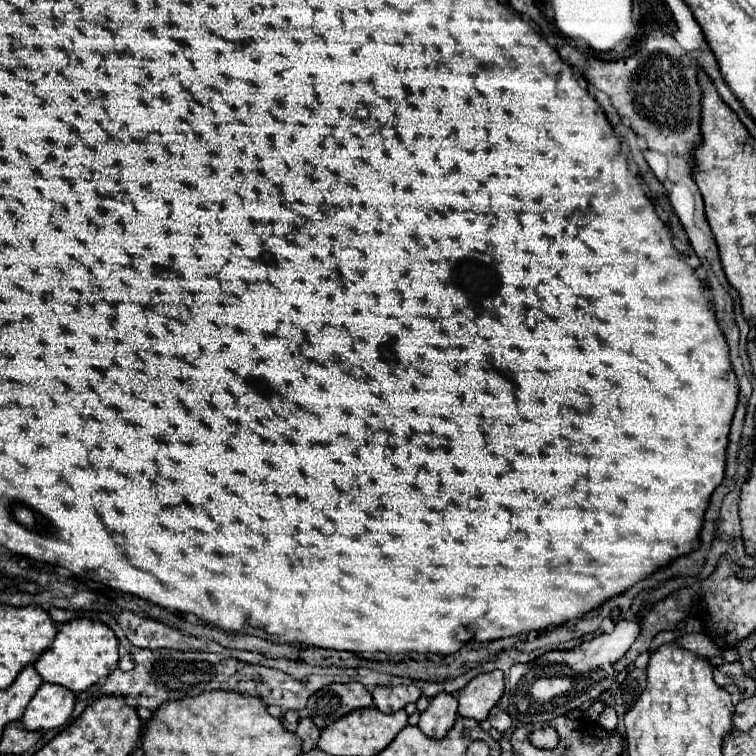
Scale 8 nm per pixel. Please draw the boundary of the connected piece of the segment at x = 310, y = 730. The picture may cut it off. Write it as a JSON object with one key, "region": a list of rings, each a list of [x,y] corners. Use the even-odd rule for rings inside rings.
{"region":[[[300,719],[296,735],[302,739],[302,751],[312,751],[316,749],[316,743],[320,739],[320,729],[310,723],[310,719]]]}

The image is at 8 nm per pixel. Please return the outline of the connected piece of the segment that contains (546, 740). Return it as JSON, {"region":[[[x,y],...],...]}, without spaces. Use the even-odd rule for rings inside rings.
{"region":[[[544,727],[544,729],[536,729],[532,735],[530,735],[530,741],[534,741],[536,747],[546,747],[546,745],[556,745],[558,743],[558,735],[552,727]]]}

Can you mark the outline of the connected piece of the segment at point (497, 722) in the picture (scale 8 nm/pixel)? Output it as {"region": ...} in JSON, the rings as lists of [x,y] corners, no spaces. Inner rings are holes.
{"region":[[[494,707],[494,709],[490,711],[488,721],[490,721],[490,725],[492,725],[496,731],[500,731],[500,733],[506,733],[506,731],[512,727],[512,719],[510,719],[508,713],[502,711],[500,707]]]}

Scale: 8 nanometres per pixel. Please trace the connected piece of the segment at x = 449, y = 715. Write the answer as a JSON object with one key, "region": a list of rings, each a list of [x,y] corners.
{"region":[[[438,693],[428,709],[420,715],[420,731],[432,739],[444,739],[444,735],[452,729],[458,713],[456,713],[456,697],[448,693]]]}

